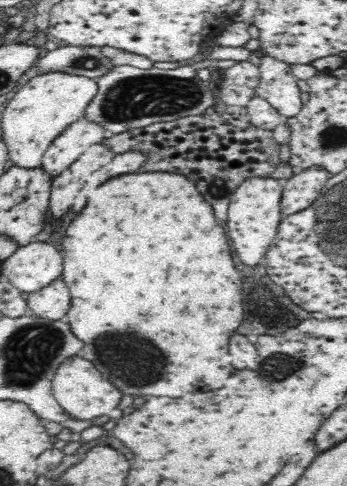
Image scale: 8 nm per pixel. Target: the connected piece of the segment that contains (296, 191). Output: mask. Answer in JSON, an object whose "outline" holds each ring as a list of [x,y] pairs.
{"outline":[[[308,167],[281,181],[284,189],[280,201],[282,217],[296,214],[314,202],[331,178],[330,172],[322,167]]]}

